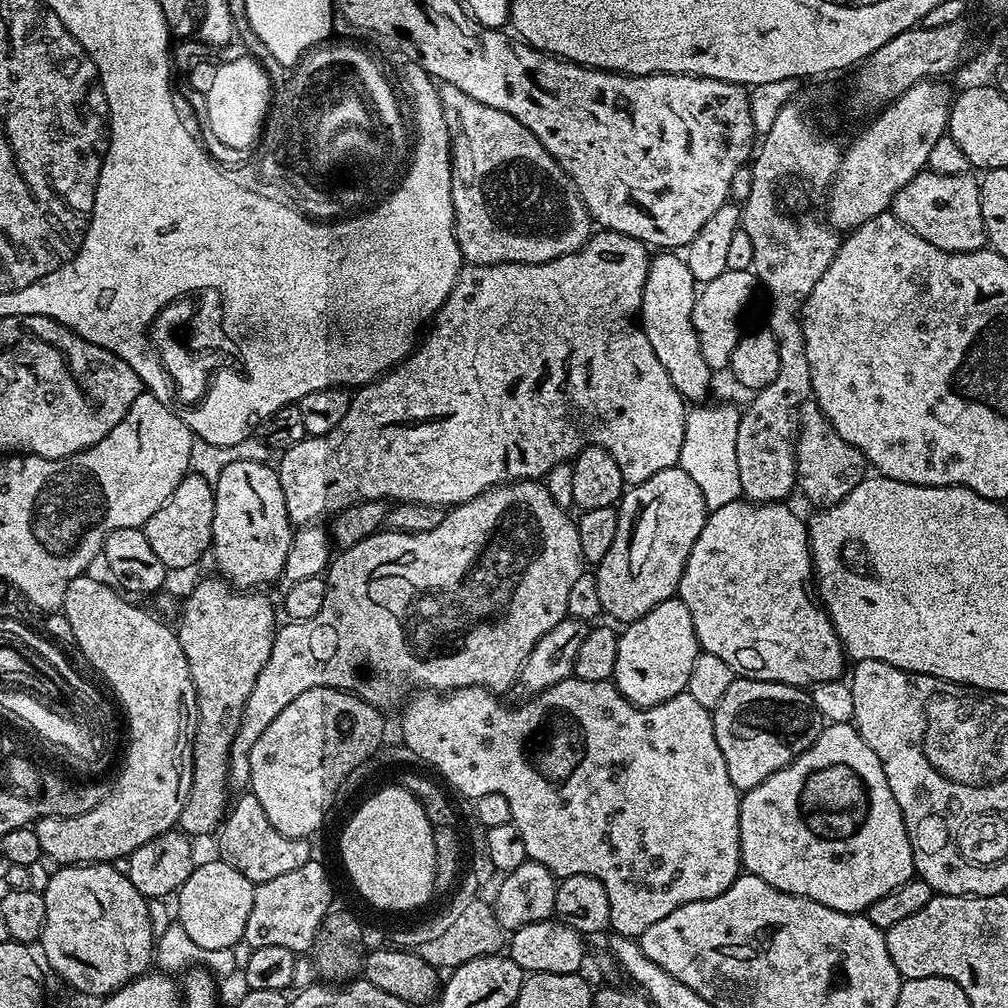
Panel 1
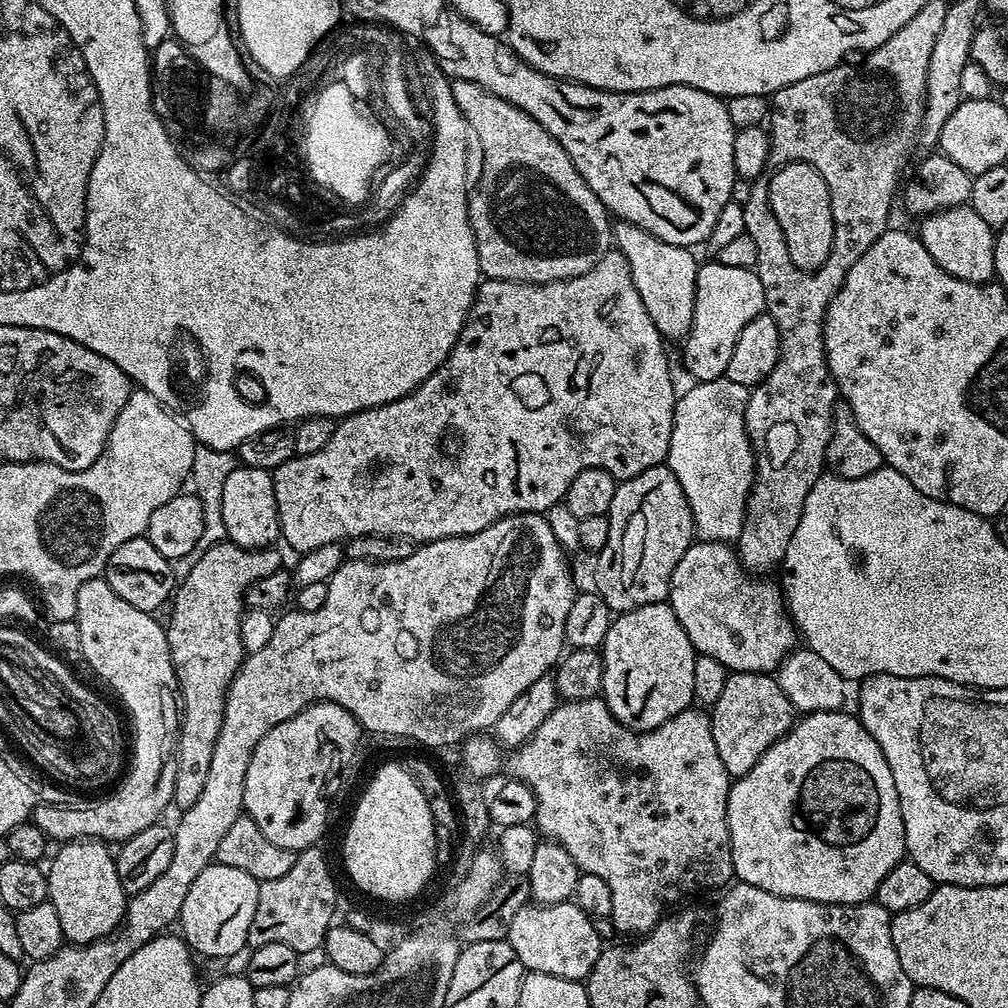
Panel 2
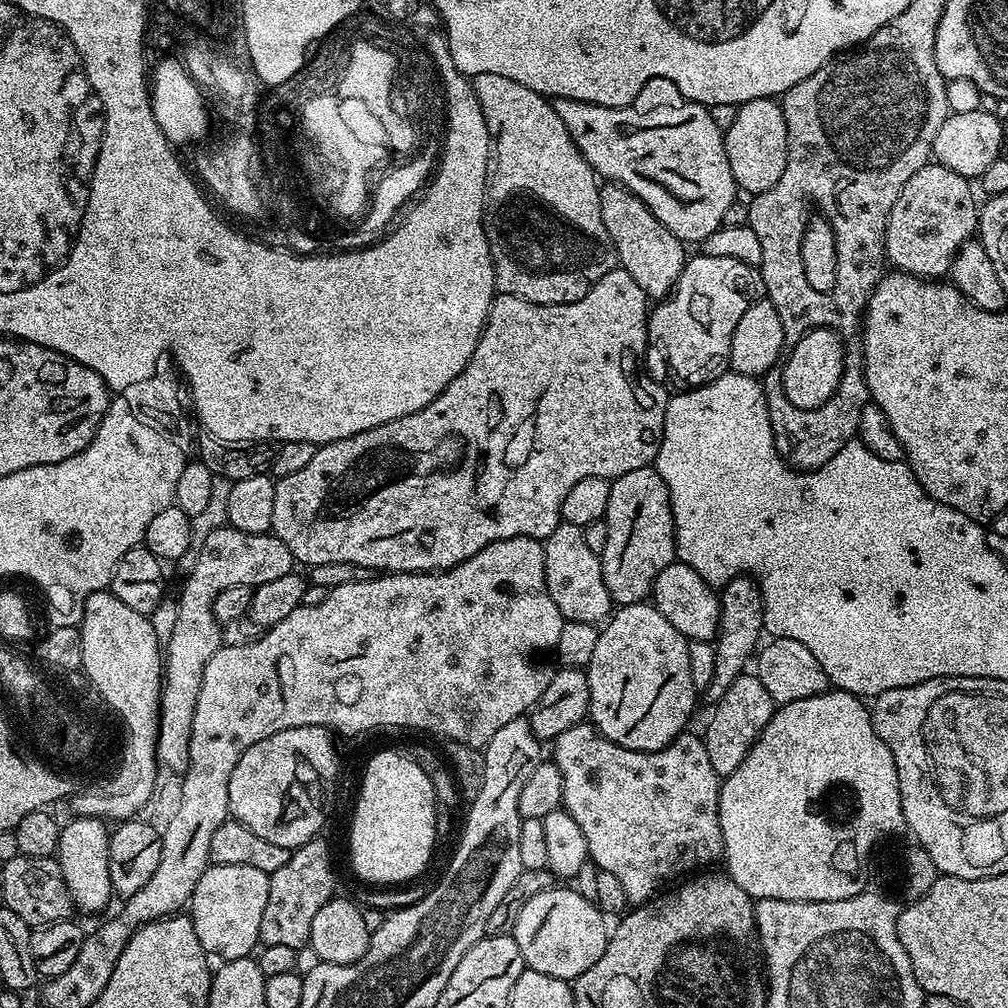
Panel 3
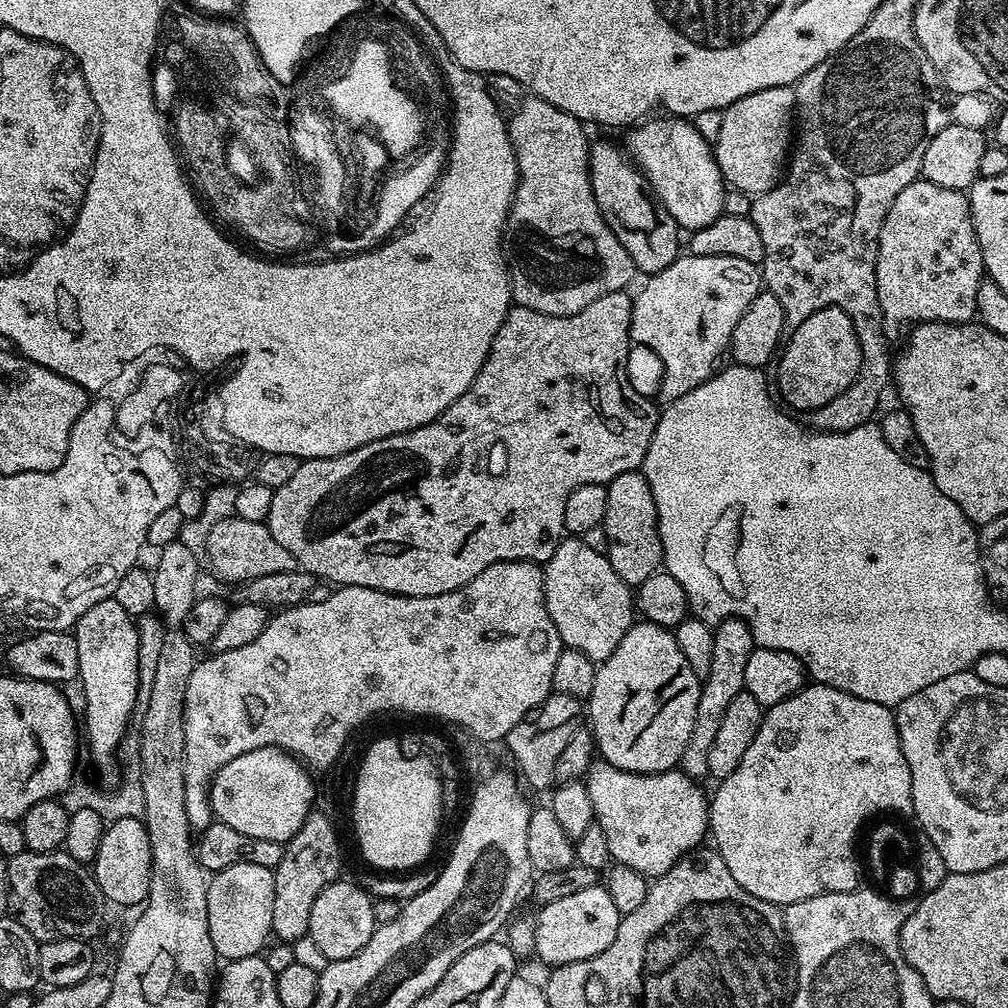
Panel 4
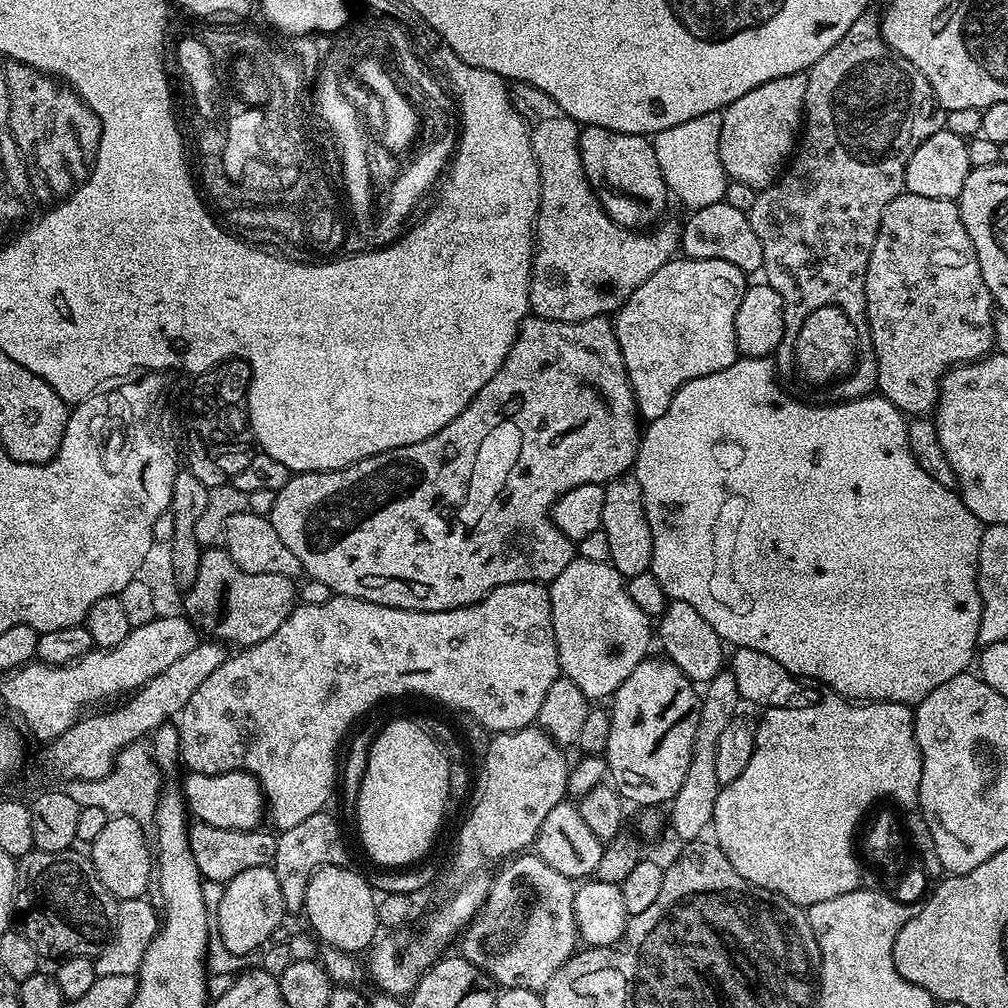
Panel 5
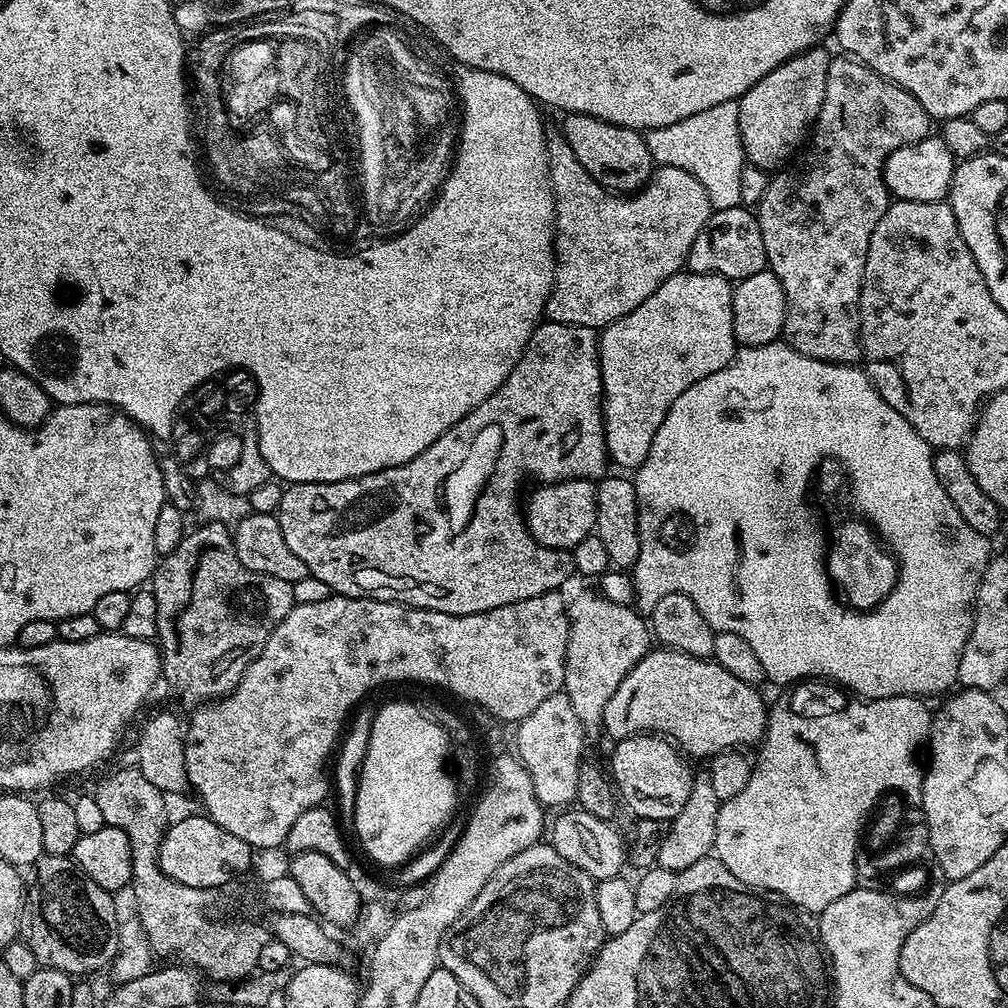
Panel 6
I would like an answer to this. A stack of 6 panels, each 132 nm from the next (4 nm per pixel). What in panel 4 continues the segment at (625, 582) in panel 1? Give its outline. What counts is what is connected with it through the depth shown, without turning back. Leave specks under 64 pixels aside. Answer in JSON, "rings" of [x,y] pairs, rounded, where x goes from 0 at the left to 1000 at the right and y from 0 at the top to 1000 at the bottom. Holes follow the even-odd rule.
{"rings":[[[638,467],[613,470],[613,474],[603,477],[603,497],[601,514],[597,523],[603,535],[602,554],[609,562],[609,569],[625,581],[634,581],[645,573],[645,569],[656,566],[659,547],[653,530],[649,490],[645,490],[645,478],[641,478]]]}

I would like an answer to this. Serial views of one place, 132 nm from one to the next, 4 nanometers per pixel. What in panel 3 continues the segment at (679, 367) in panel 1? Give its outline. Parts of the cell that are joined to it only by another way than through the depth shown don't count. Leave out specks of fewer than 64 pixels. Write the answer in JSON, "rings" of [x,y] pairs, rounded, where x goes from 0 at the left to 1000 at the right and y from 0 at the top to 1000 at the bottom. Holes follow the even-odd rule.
{"rings":[[[596,182],[595,203],[597,204],[597,220],[601,220],[601,228],[607,233],[611,245],[611,257],[614,265],[619,266],[637,284],[637,288],[648,299],[654,300],[671,285],[681,261],[679,254],[680,239],[674,238],[630,192],[621,189],[616,183]]]}

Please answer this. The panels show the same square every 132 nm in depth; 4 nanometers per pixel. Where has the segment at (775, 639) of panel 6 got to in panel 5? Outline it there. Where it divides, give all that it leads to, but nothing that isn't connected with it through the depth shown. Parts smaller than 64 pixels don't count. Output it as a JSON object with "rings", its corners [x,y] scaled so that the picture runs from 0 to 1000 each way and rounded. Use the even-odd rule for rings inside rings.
{"rings":[[[739,353],[731,355],[727,361],[720,363],[720,367],[712,367],[712,371],[700,371],[700,375],[688,375],[685,379],[677,382],[671,390],[667,392],[665,403],[661,403],[661,411],[657,415],[646,418],[638,426],[635,435],[635,445],[631,451],[629,461],[629,471],[633,482],[637,482],[637,498],[641,506],[641,518],[645,518],[645,534],[647,535],[647,563],[645,566],[649,573],[657,581],[664,595],[676,595],[685,597],[704,621],[708,621],[708,629],[712,629],[719,640],[727,644],[743,643],[744,645],[756,645],[756,649],[764,649],[772,661],[778,663],[779,668],[786,673],[797,673],[800,675],[810,675],[819,683],[825,683],[829,687],[844,688],[845,690],[859,690],[871,692],[883,698],[900,698],[908,700],[912,698],[923,685],[931,685],[935,677],[942,677],[942,673],[957,670],[961,666],[960,658],[965,658],[966,652],[970,647],[968,634],[970,633],[970,621],[972,620],[972,590],[968,584],[968,563],[970,562],[970,538],[974,521],[972,515],[966,510],[962,510],[960,503],[953,498],[951,491],[945,485],[935,482],[907,454],[903,446],[901,438],[901,417],[898,410],[892,407],[880,397],[878,393],[866,391],[856,393],[850,397],[839,397],[821,401],[818,405],[805,405],[802,401],[793,401],[790,397],[782,397],[778,389],[774,389],[774,381],[770,378],[770,365],[766,362],[767,358],[761,353]]]}

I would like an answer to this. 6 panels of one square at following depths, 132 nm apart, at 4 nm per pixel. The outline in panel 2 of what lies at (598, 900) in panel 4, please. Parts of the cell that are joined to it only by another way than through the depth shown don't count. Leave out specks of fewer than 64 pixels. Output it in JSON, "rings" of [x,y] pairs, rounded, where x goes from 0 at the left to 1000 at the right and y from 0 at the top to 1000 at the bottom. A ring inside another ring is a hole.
{"rings":[[[525,895],[511,907],[506,917],[504,938],[514,946],[521,961],[525,964],[537,964],[538,966],[554,966],[554,970],[565,970],[566,972],[582,973],[584,966],[589,962],[589,954],[593,954],[597,943],[597,934],[589,923],[589,915],[582,905],[578,905],[575,898],[570,895],[559,897],[533,897]]]}

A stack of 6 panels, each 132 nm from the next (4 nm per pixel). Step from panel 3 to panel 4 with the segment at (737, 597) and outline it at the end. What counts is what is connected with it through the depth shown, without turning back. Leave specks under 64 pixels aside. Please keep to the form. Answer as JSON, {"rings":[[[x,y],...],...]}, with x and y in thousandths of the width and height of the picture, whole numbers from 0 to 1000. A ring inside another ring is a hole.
{"rings":[[[723,613],[709,620],[708,658],[704,660],[704,669],[696,673],[692,708],[688,708],[688,724],[685,728],[685,736],[681,736],[681,744],[674,756],[674,761],[682,770],[688,772],[702,770],[704,739],[712,728],[712,720],[724,701],[724,696],[728,696],[728,692],[732,692],[732,688],[738,686],[740,656],[743,655],[744,649],[750,642],[739,615]]]}

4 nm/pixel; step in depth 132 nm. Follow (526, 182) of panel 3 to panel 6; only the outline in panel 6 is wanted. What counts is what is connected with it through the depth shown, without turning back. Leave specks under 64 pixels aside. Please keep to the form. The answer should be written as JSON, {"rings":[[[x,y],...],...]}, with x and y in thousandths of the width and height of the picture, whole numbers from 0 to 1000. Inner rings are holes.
{"rings":[[[558,133],[544,135],[544,172],[552,201],[552,231],[550,234],[552,275],[548,281],[548,290],[544,294],[542,313],[550,321],[572,321],[598,327],[613,315],[625,312],[625,308],[637,304],[637,300],[641,300],[641,296],[645,296],[645,292],[649,292],[649,288],[653,288],[653,284],[657,284],[657,280],[661,280],[661,276],[665,276],[682,263],[685,244],[688,244],[688,236],[692,236],[696,224],[700,224],[702,215],[708,209],[700,188],[696,188],[696,181],[692,181],[692,177],[688,173],[681,173],[681,169],[673,169],[669,165],[652,166],[638,188],[630,192],[604,190],[583,172],[581,165],[577,165],[577,161],[573,161],[573,153],[569,153],[569,149],[565,149],[565,141],[562,141],[562,137]]]}

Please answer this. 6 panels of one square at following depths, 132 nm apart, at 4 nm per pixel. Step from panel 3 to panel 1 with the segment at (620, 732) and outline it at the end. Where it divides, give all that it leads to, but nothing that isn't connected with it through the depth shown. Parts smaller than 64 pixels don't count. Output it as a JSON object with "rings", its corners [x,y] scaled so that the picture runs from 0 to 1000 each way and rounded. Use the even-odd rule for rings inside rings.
{"rings":[[[668,593],[649,601],[645,609],[628,615],[618,626],[614,628],[609,678],[626,698],[632,702],[653,700],[682,684],[688,653],[696,644],[690,635],[685,605],[677,596]]]}

